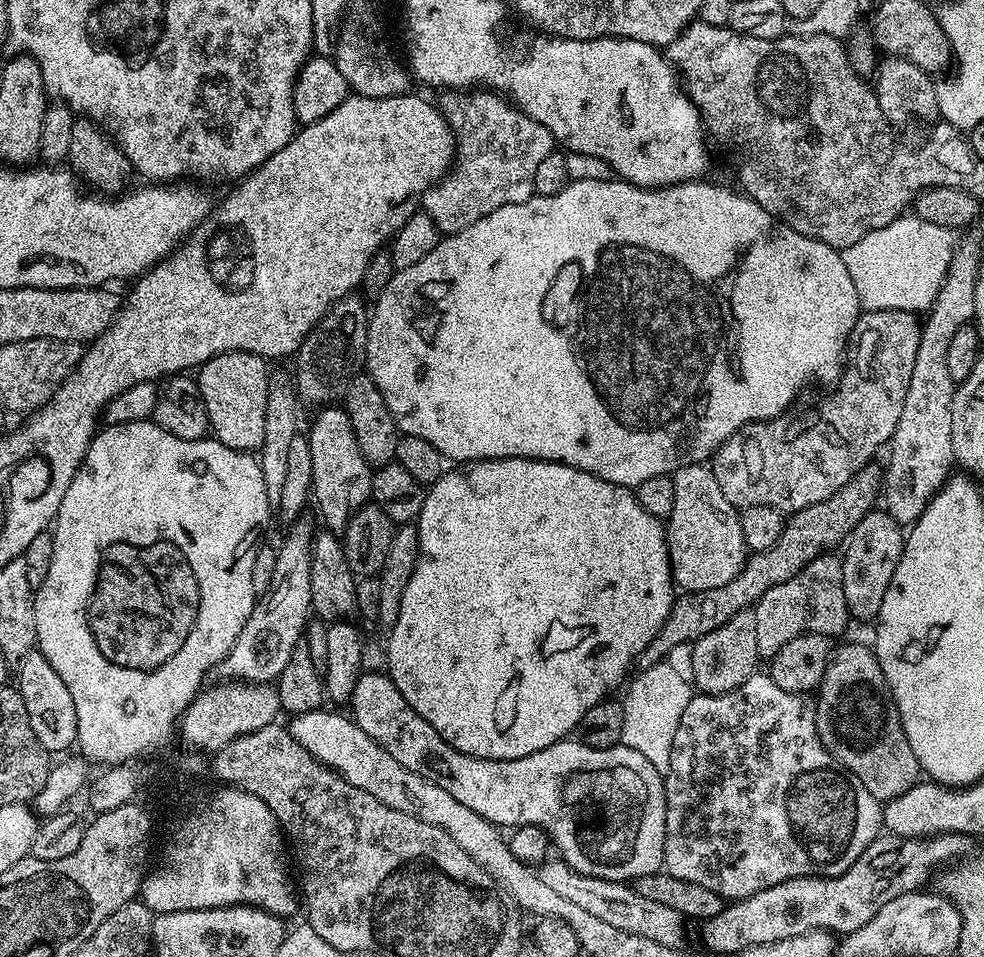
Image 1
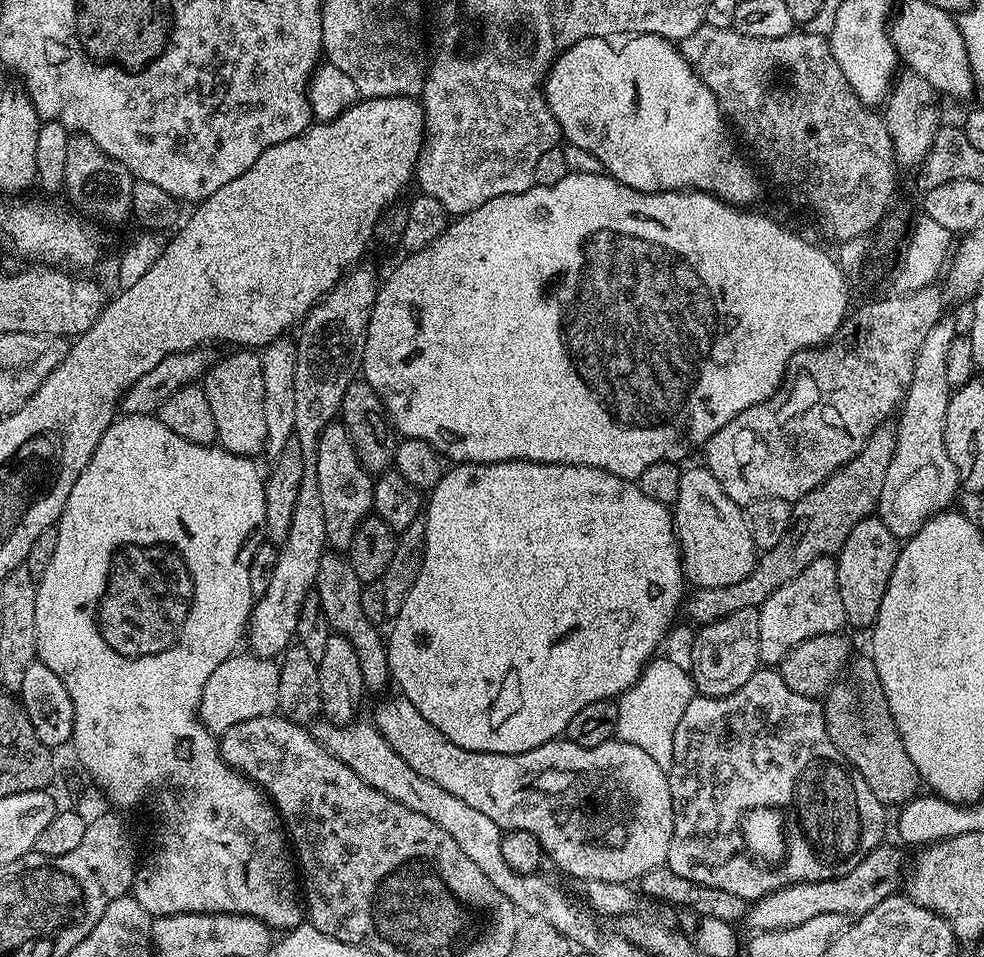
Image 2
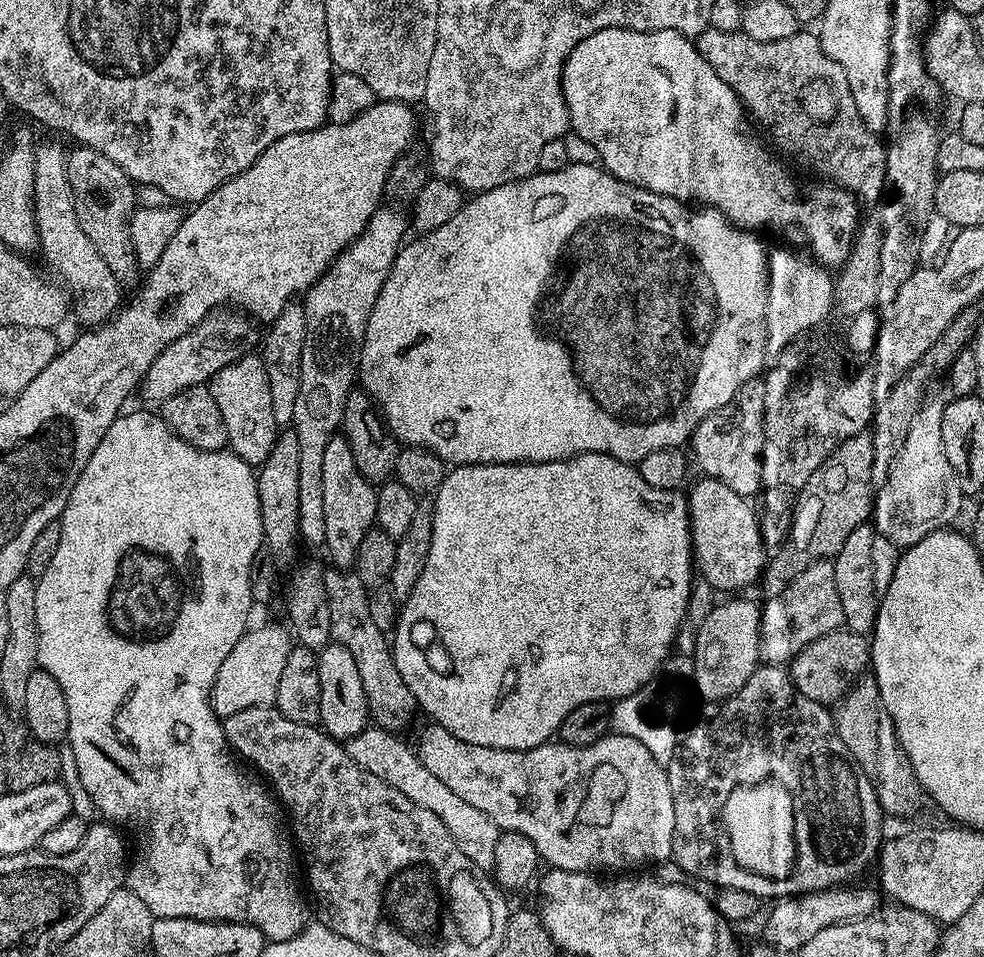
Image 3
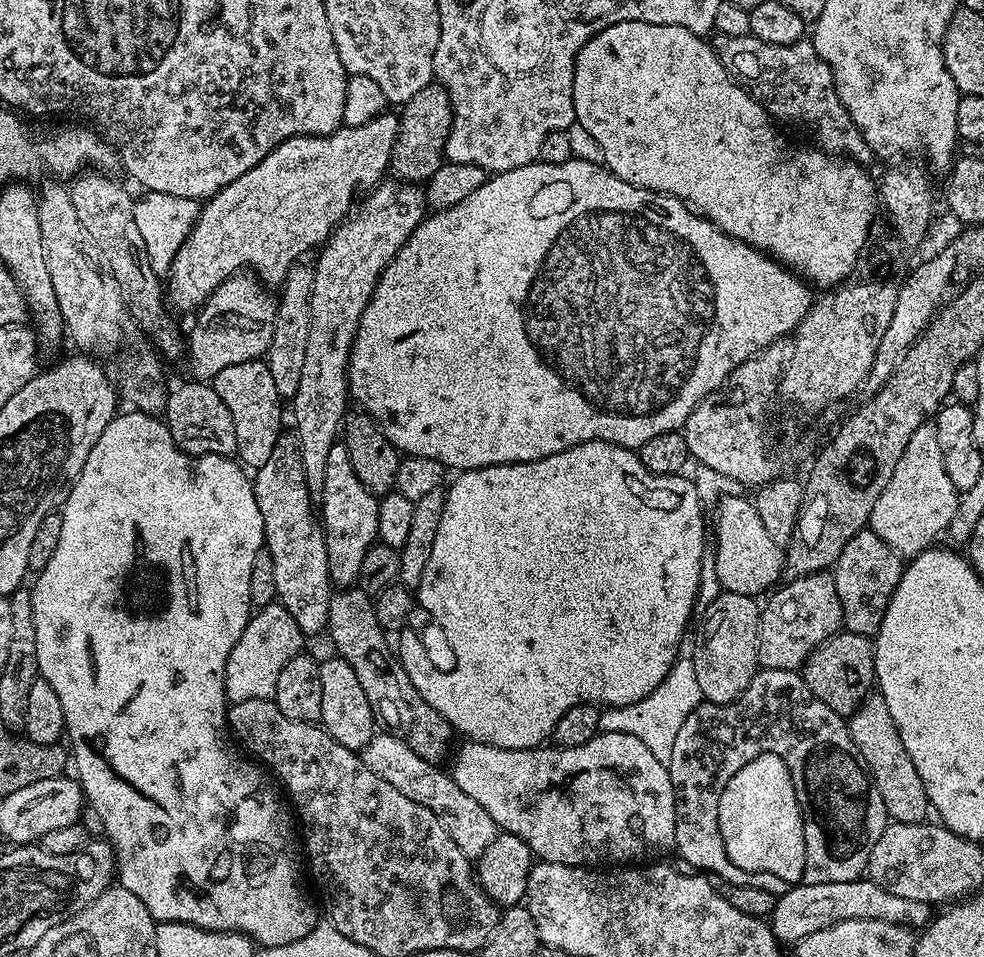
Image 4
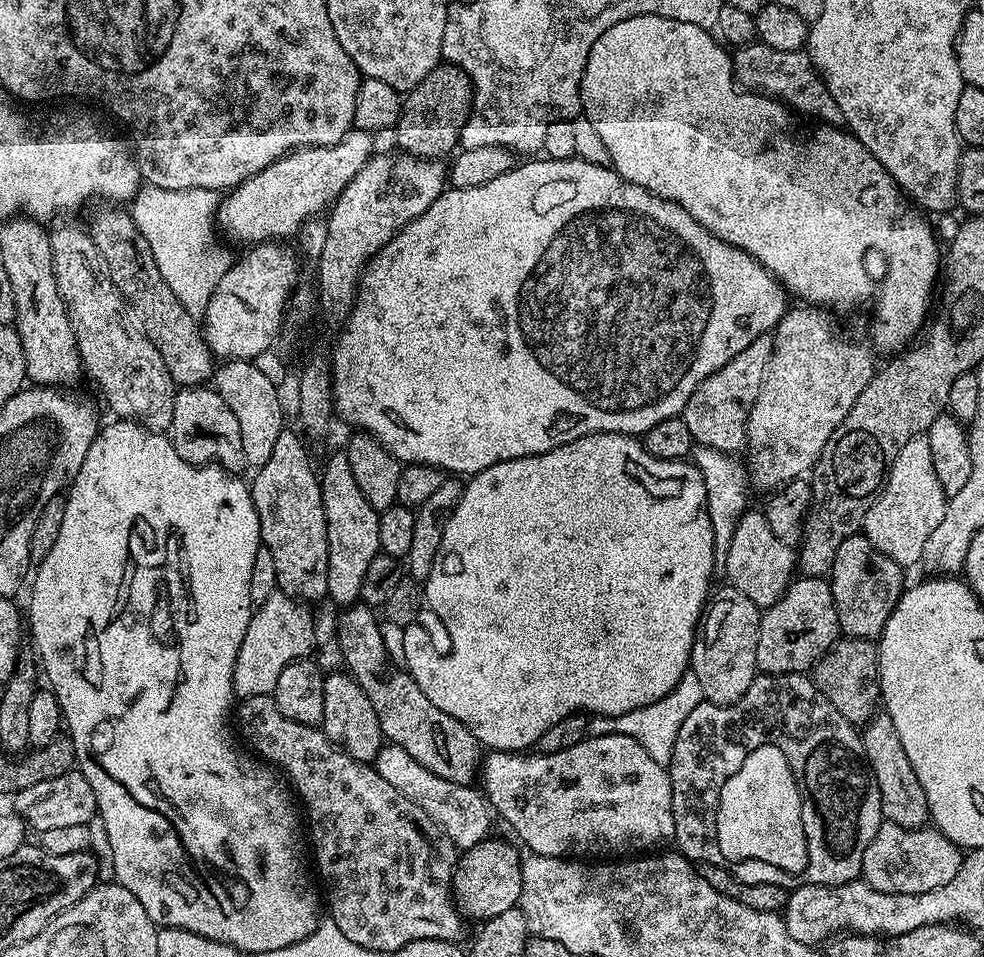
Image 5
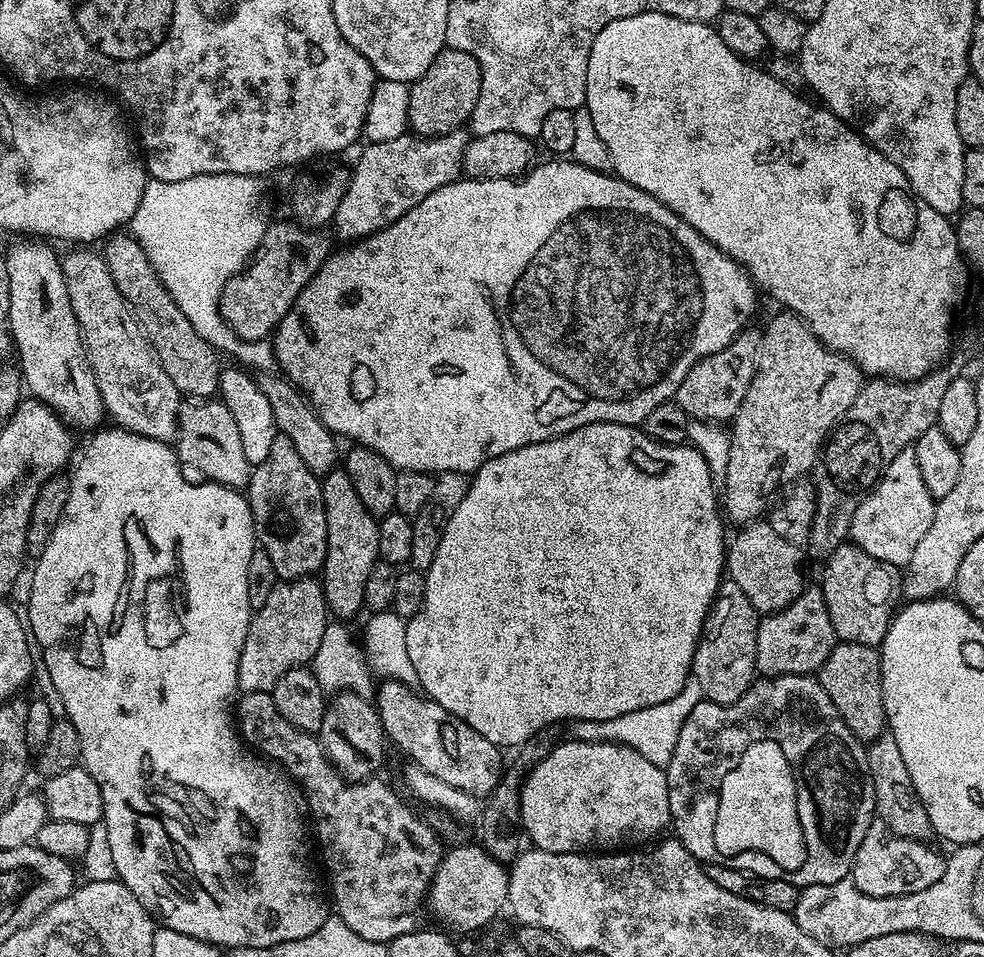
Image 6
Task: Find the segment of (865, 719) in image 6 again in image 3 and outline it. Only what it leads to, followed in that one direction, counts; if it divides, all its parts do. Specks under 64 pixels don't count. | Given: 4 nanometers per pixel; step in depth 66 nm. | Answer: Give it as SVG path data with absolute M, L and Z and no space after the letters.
M831 632L806 646L790 662L792 685L806 698L825 706L835 706L848 689L870 668L870 644L859 632Z

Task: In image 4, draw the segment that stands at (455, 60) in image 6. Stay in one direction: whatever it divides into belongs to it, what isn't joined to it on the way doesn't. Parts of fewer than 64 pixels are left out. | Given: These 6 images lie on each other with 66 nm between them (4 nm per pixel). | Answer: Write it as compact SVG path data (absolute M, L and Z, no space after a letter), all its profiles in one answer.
M439 83L428 84L402 105L398 115L400 132L392 147L391 175L409 184L423 185L446 163L444 147L452 125L452 103L448 91Z

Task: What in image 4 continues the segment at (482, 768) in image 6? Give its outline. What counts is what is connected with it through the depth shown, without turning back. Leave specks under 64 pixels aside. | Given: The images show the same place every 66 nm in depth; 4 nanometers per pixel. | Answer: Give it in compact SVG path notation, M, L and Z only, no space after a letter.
M358 586L333 591L326 636L332 639L332 644L336 647L335 655L350 662L358 683L370 701L373 716L383 727L384 724L388 727L385 729L389 733L405 740L414 754L433 762L439 761L444 748L453 747L452 725L446 723L438 710L431 708L421 698L418 690L414 690L414 682L410 682L399 655L394 651L393 645L392 648L388 645L389 633L380 624L377 605L369 593Z

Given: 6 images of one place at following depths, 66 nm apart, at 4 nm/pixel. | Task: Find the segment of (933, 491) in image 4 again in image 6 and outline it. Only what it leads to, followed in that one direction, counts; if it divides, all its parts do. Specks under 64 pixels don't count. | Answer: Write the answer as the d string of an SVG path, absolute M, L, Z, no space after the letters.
M915 447L902 450L898 458L894 458L894 462L886 466L876 487L861 499L858 510L854 510L851 543L882 562L906 566L910 558L914 558L914 550L918 542L922 542L922 534L930 530L935 509L936 501L933 500L930 490L926 490L922 470L918 468Z

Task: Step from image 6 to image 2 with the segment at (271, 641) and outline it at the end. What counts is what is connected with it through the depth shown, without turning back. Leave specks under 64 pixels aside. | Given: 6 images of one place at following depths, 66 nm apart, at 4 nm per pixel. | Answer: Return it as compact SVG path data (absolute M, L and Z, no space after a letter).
M234 654L214 674L210 674L202 690L199 713L200 722L213 734L222 734L238 722L247 722L250 718L271 716L278 709L279 663L275 659L251 654Z

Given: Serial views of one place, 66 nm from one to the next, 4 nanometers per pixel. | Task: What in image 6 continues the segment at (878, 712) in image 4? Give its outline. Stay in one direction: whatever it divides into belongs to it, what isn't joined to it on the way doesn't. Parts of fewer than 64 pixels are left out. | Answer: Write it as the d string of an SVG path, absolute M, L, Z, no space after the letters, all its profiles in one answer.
M890 734L879 736L867 745L868 772L872 775L874 798L876 799L876 816L894 834L907 840L928 842L934 833L930 826L930 814L926 814L926 806L918 798L914 790L914 782L910 782L910 770L906 770L906 762L902 758L902 749Z

